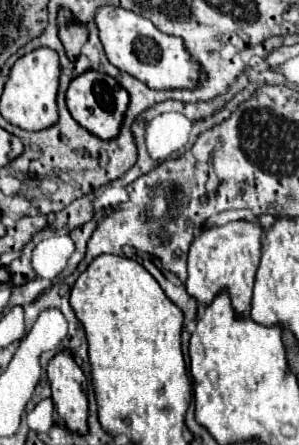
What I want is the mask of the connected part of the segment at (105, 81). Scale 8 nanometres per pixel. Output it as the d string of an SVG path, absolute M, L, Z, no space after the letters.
M84 71L78 75L68 91L66 91L66 105L72 117L90 133L94 133L100 139L112 139L118 135L118 125L124 119L126 107L128 107L128 93L120 87L116 79L112 79L106 73L100 71Z

